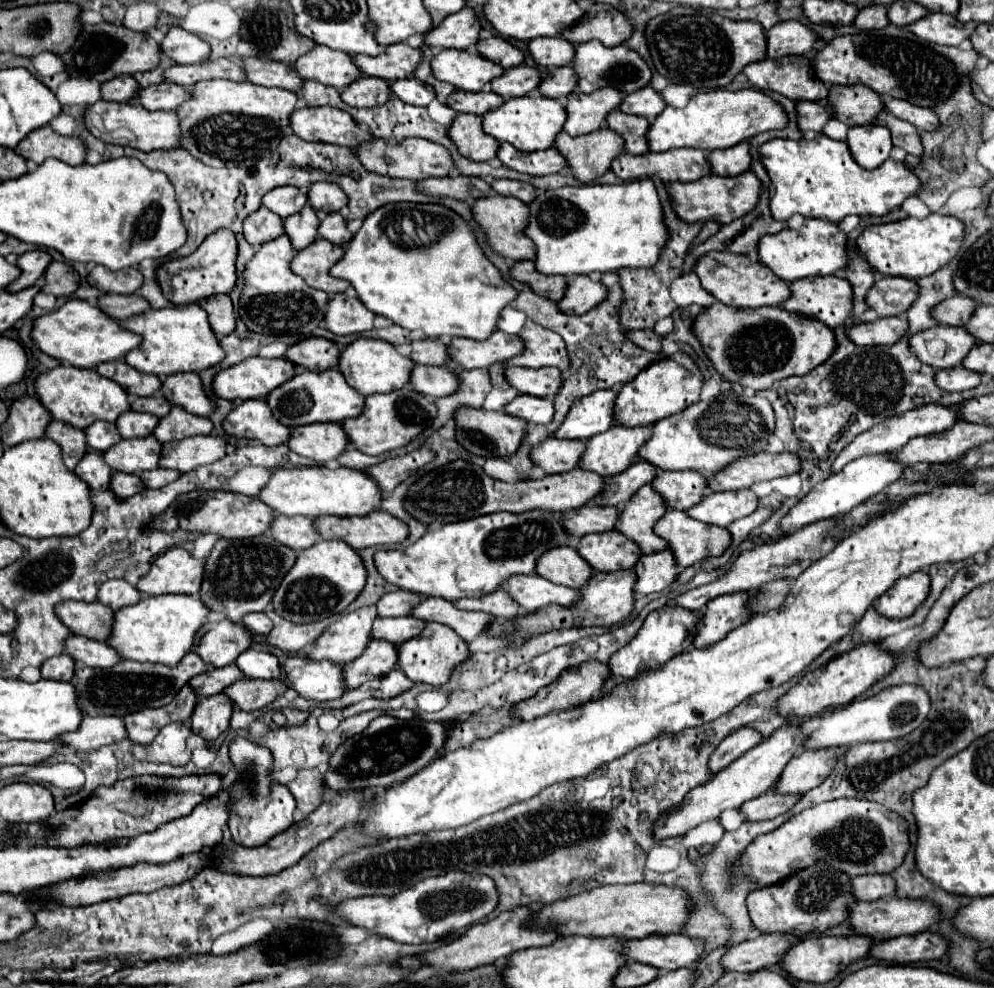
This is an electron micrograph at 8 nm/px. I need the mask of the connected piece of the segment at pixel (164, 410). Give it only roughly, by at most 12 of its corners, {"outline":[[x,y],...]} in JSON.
{"outline":[[161,395],[131,399],[133,411],[155,417],[169,413],[169,403]]}

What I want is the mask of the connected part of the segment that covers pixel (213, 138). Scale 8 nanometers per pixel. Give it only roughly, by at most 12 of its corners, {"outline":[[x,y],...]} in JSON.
{"outline":[[201,81],[181,103],[179,149],[253,165],[291,135],[297,95]]}

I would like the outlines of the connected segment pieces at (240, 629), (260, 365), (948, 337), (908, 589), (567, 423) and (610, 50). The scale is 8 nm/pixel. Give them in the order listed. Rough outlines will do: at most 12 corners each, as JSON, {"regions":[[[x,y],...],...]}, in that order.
{"regions":[[[227,619],[203,625],[193,651],[225,667],[251,647],[251,633]],[[249,357],[221,369],[211,391],[229,401],[265,399],[297,367]],[[935,325],[909,347],[921,363],[951,369],[973,339],[963,327]],[[929,573],[901,579],[875,607],[891,619],[909,617],[927,599]],[[609,389],[577,399],[553,437],[585,441],[613,427]],[[625,45],[575,47],[577,89],[647,87],[651,69]]]}

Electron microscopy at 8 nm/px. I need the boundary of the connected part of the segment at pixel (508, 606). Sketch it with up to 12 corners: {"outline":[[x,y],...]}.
{"outline":[[505,591],[477,599],[457,599],[463,611],[483,611],[501,619],[519,613]]}

